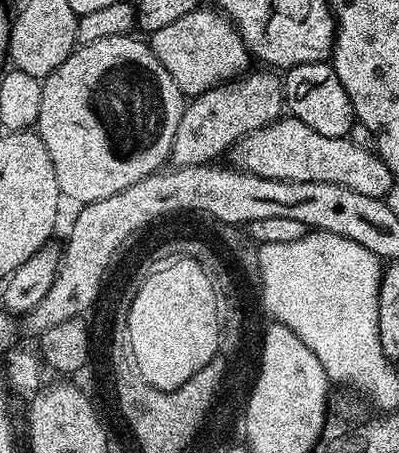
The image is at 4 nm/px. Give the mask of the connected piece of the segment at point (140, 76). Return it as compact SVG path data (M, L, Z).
M129 35L80 45L62 67L43 78L42 107L35 128L46 143L58 187L67 200L69 197L75 203L89 205L98 199L110 199L110 195L118 195L118 191L126 191L126 187L157 172L172 156L174 131L178 131L186 97L154 55L151 44L143 45L139 39Z

